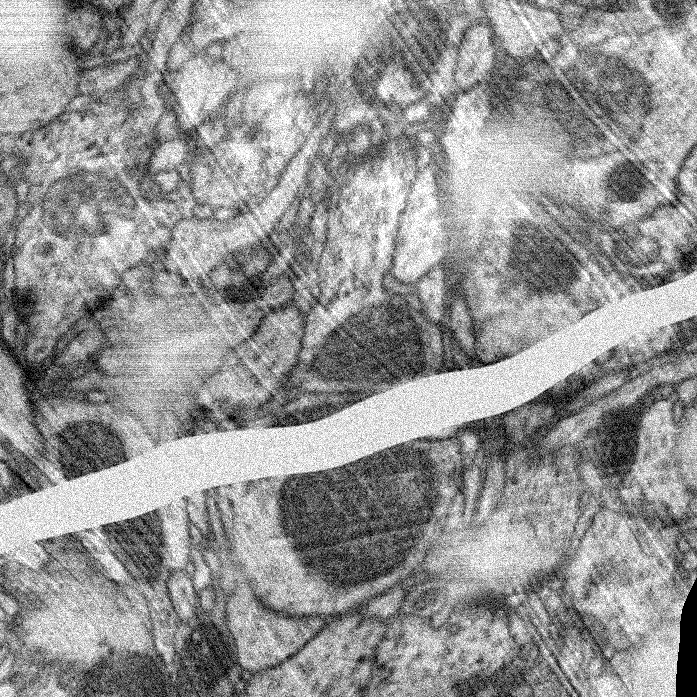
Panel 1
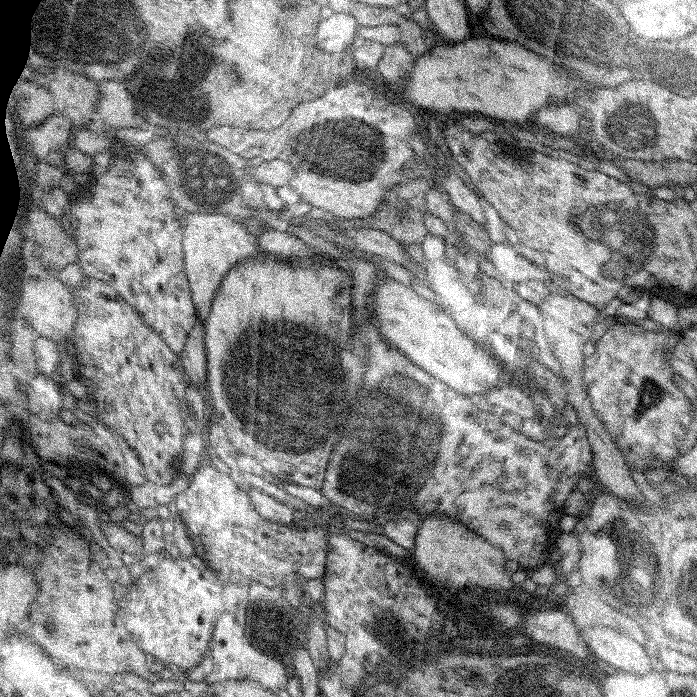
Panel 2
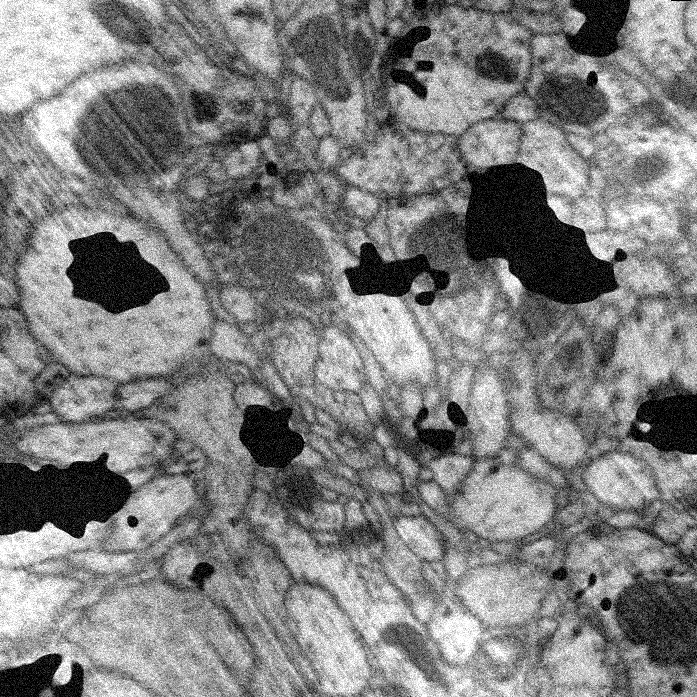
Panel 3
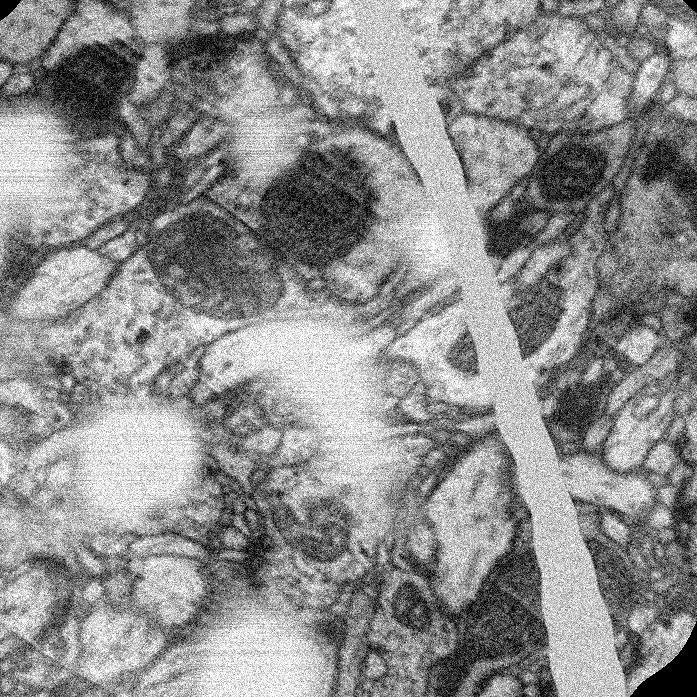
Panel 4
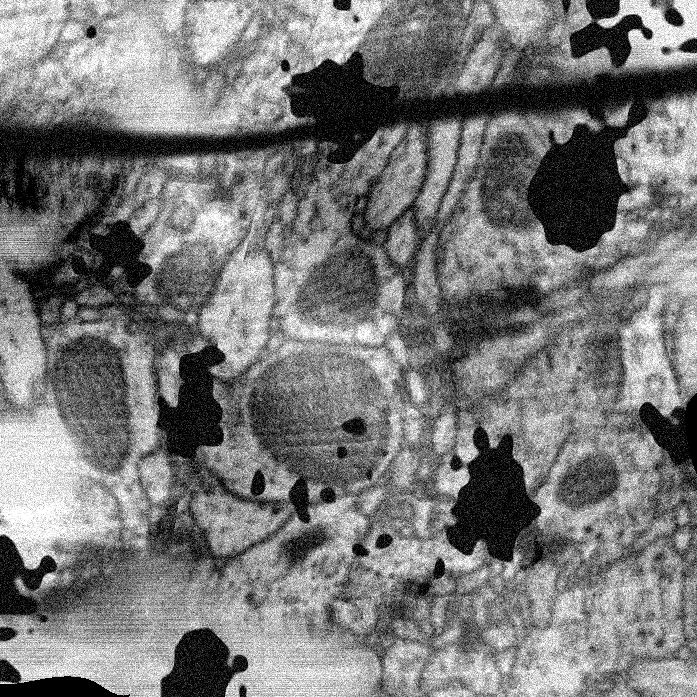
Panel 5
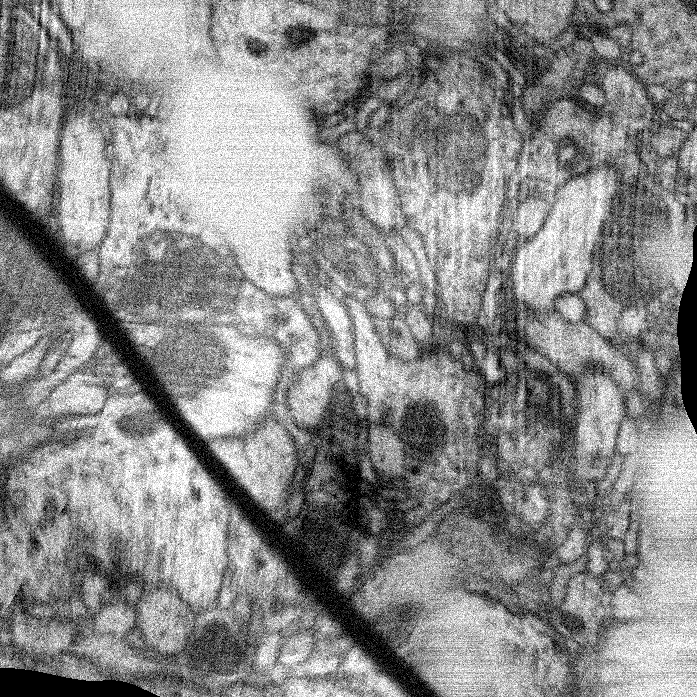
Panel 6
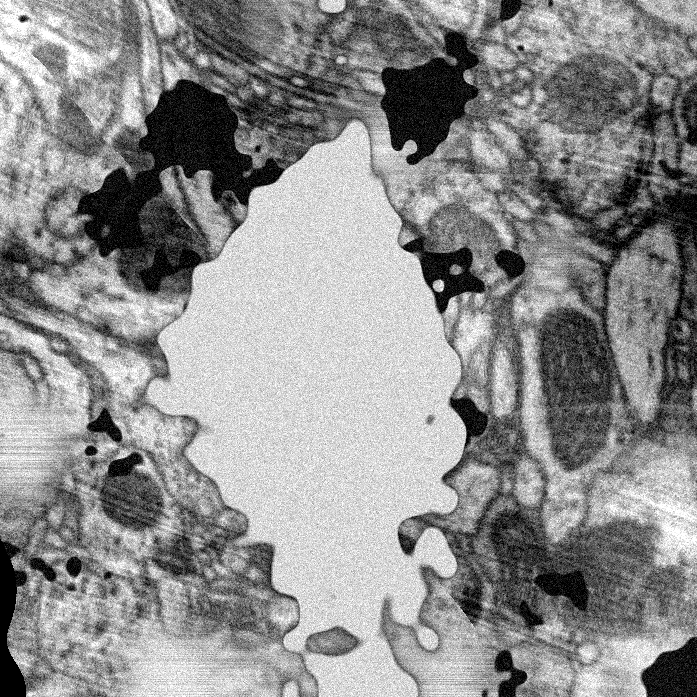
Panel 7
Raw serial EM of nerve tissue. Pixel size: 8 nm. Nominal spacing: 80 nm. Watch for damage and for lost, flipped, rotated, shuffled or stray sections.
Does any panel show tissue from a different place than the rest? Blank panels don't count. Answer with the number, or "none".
3

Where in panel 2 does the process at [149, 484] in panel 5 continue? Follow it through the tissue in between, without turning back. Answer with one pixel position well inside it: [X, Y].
[276, 172]

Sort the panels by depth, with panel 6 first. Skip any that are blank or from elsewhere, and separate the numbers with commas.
6, 4, 2, 1, 5, 7

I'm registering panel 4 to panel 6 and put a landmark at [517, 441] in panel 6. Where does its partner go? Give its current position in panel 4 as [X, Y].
[583, 378]

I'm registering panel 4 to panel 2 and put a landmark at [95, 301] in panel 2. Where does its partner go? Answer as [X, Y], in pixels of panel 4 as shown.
[515, 0]

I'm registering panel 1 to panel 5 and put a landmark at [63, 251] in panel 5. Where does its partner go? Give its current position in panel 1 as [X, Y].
[58, 338]

